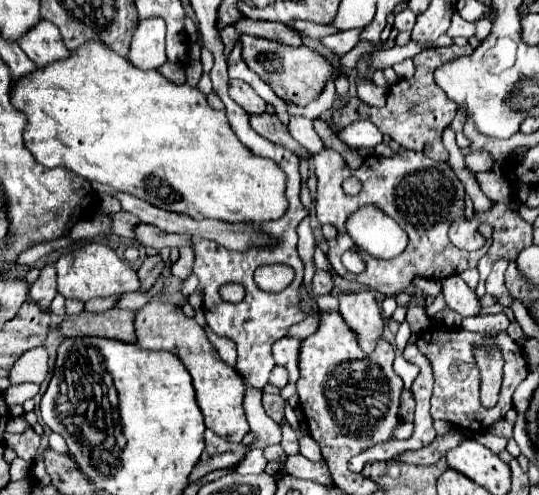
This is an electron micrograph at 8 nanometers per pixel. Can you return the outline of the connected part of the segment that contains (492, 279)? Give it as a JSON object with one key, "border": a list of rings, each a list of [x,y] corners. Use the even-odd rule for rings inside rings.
{"border":[[[498,259],[498,261],[494,263],[494,267],[492,267],[492,273],[490,273],[488,279],[486,279],[486,293],[496,295],[502,307],[508,307],[510,301],[512,301],[510,293],[508,293],[506,287],[504,287],[504,271],[506,271],[508,263],[510,263],[508,259]]]}

